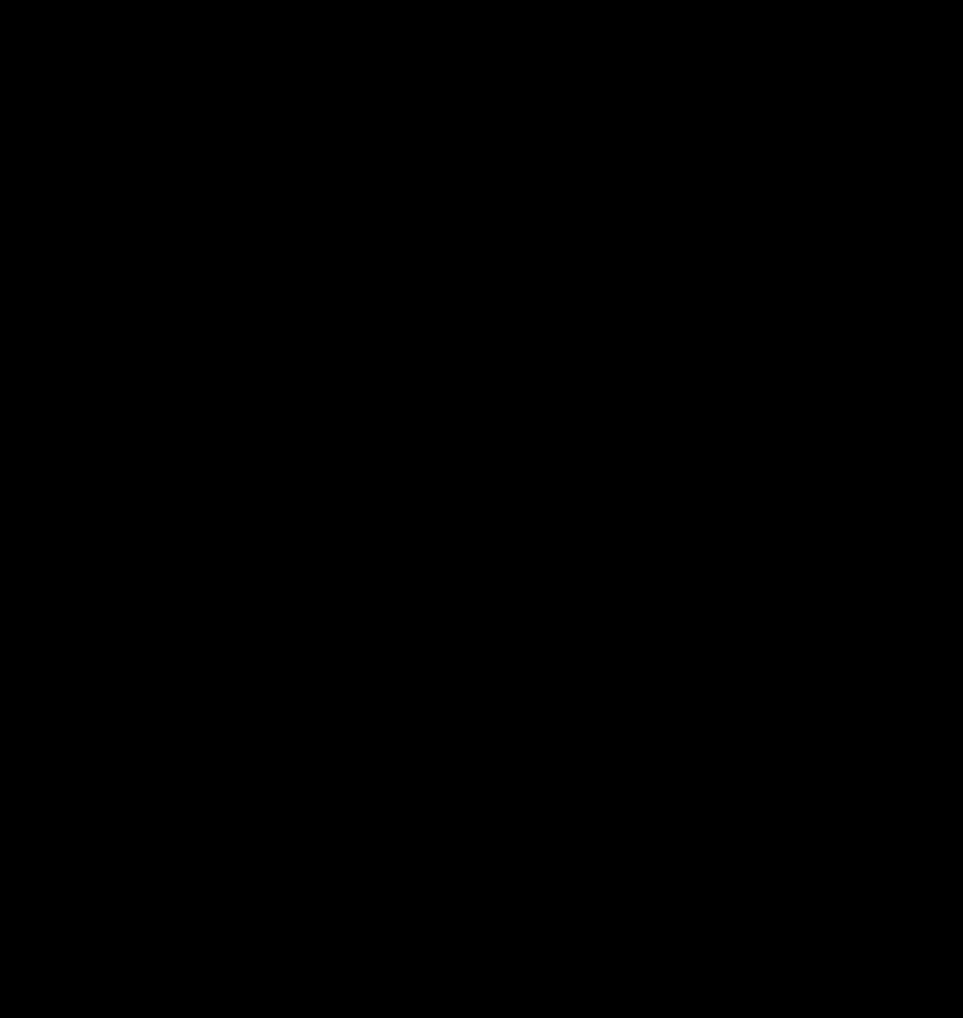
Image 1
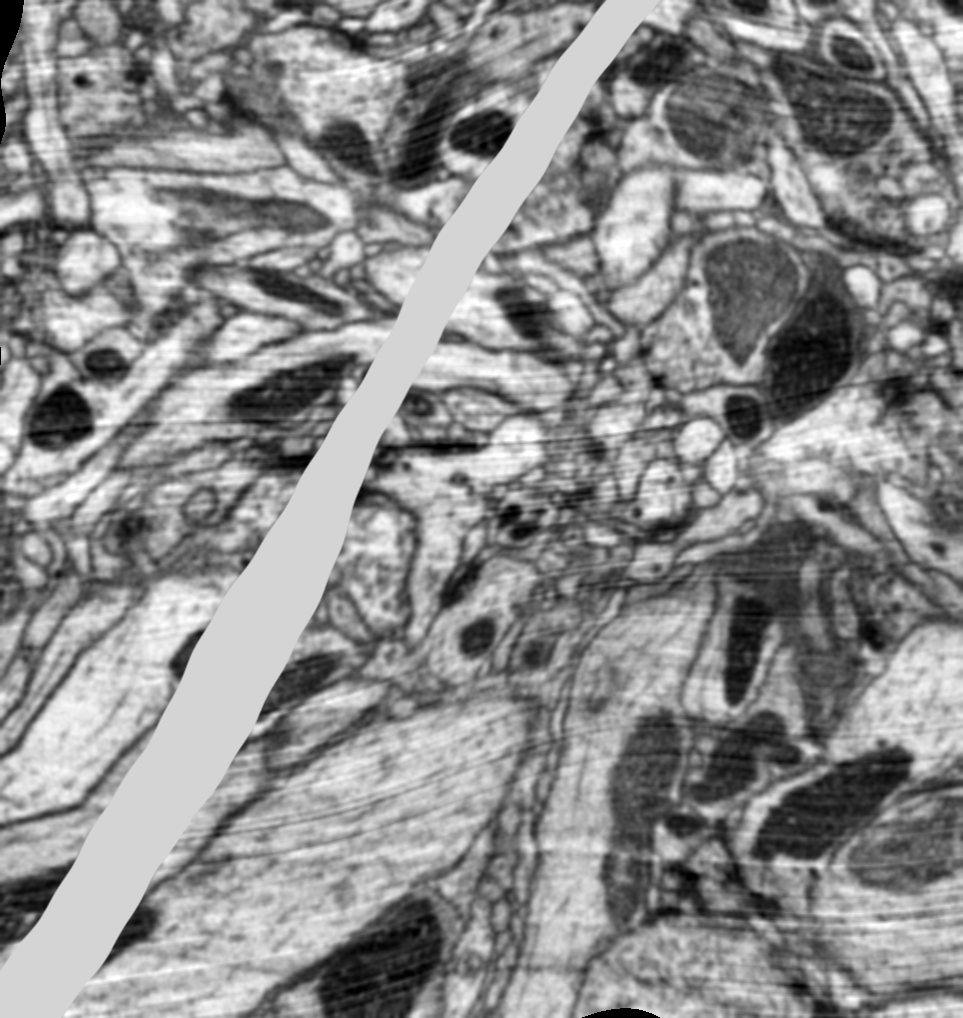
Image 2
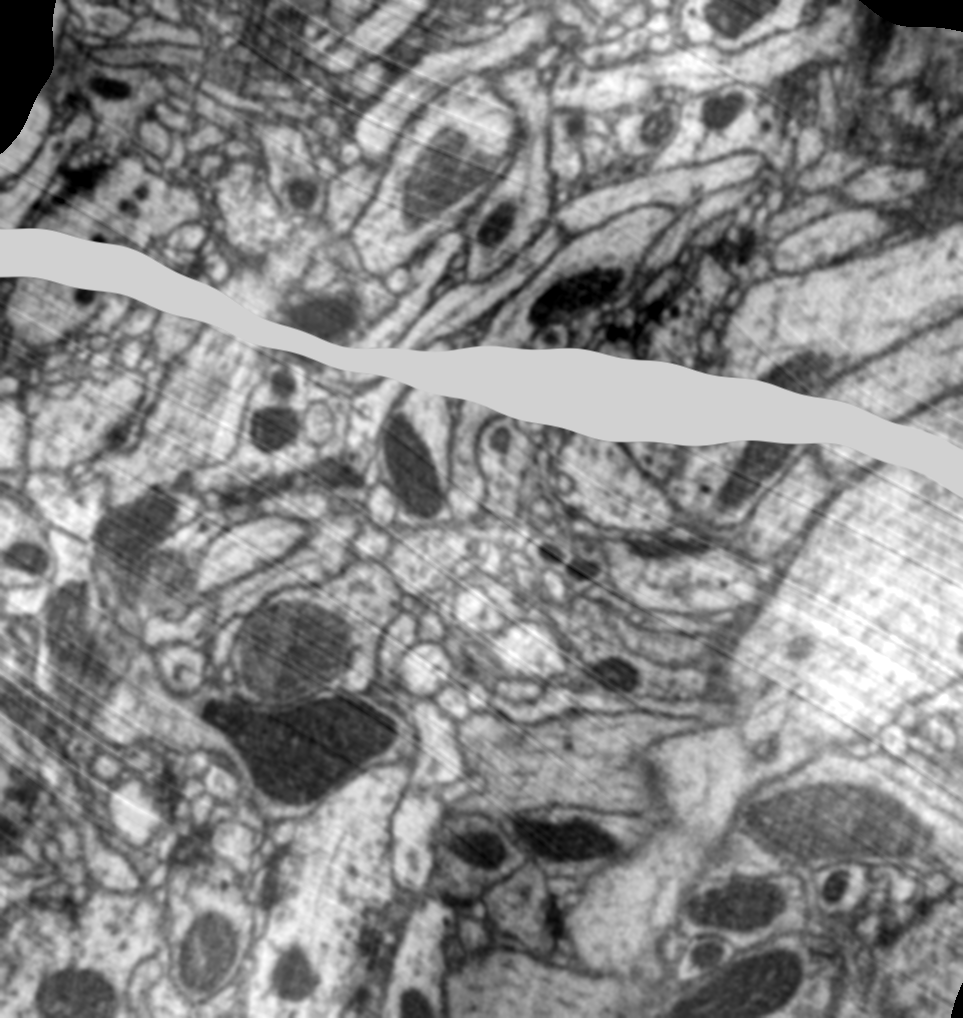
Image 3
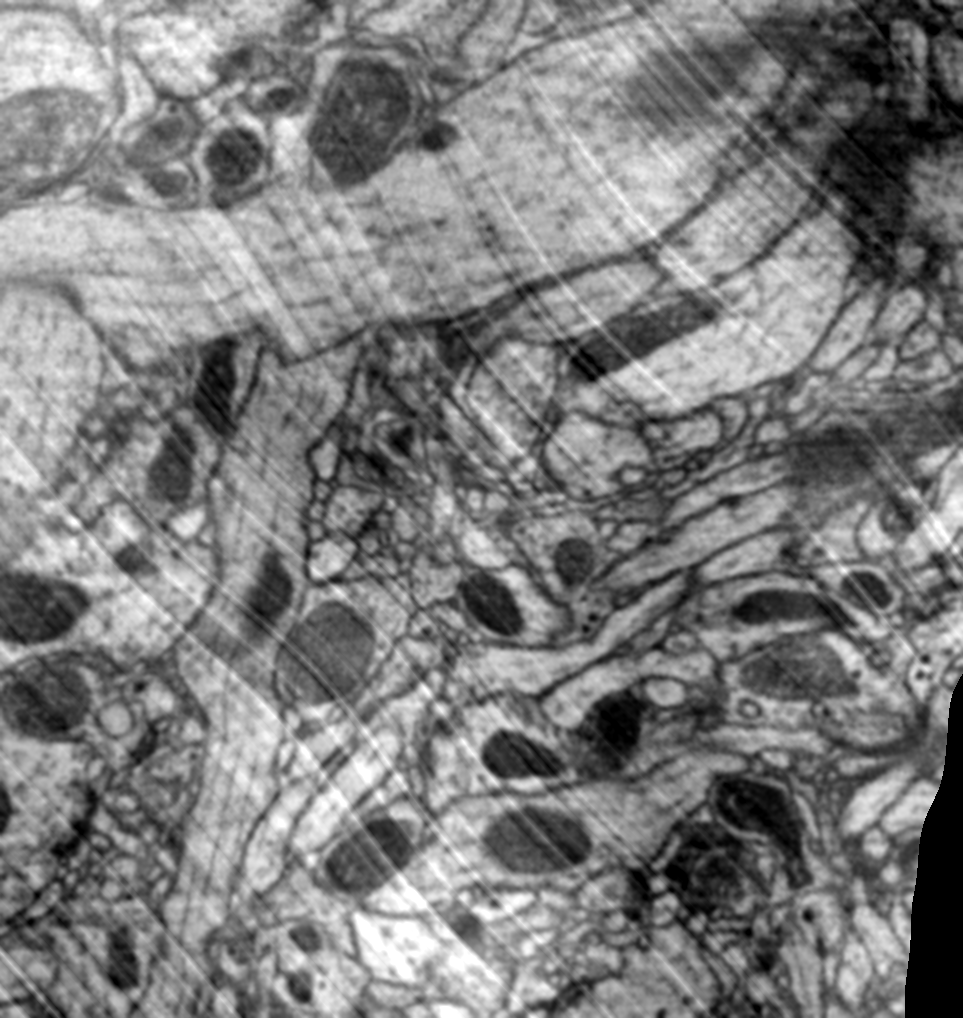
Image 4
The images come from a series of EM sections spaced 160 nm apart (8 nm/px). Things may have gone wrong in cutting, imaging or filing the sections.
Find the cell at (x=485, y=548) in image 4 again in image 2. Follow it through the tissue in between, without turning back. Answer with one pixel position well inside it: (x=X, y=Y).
(x=273, y=389)

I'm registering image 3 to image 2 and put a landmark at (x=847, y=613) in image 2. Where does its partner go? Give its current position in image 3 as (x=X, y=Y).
(x=538, y=906)

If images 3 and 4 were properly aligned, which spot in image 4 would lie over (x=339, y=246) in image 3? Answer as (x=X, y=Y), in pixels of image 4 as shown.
(x=680, y=749)

